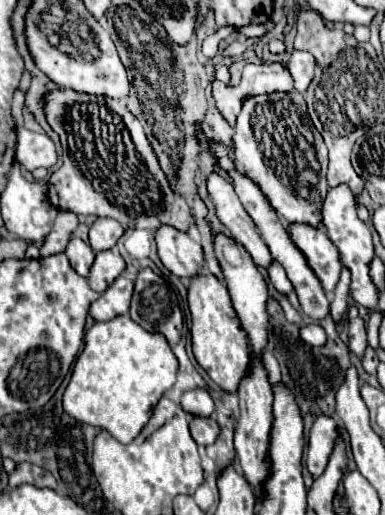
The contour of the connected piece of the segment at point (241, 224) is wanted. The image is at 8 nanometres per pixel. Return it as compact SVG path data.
M212 171L208 175L206 187L212 203L216 205L216 217L230 231L232 239L244 245L244 249L250 253L256 265L268 267L272 263L272 255L264 245L262 237L258 235L254 221L248 217L248 213L240 205L240 199L236 197L232 183L220 171Z

